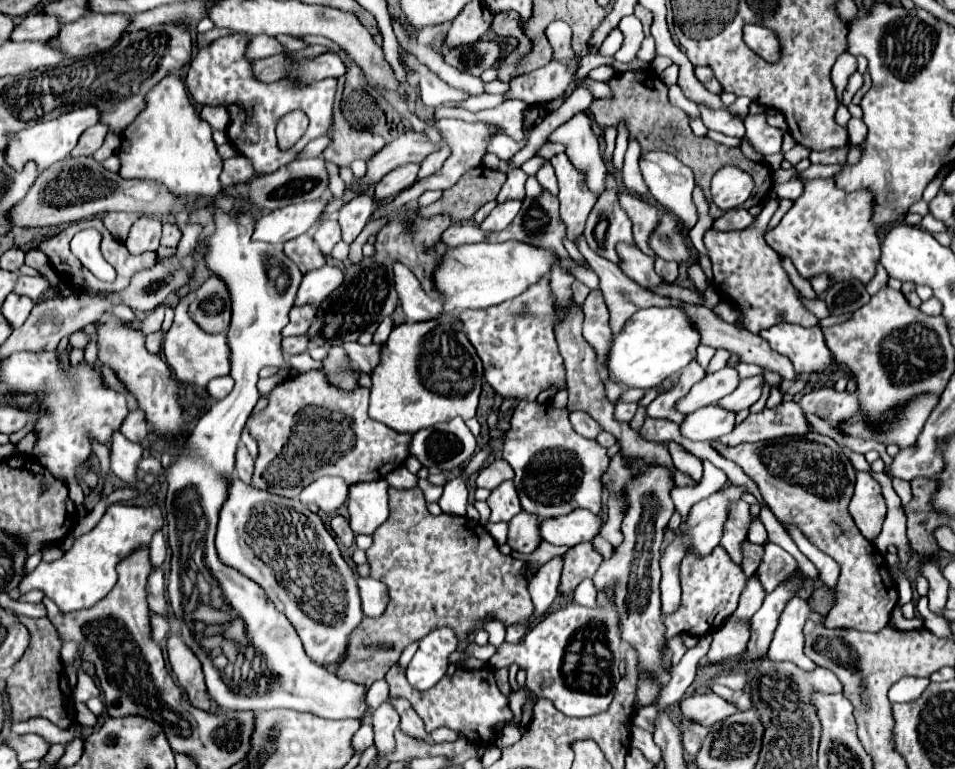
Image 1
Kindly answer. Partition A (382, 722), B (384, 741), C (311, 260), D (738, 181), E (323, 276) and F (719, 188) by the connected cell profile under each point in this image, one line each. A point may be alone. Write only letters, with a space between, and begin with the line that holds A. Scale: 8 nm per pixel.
A B
C
D F
E

